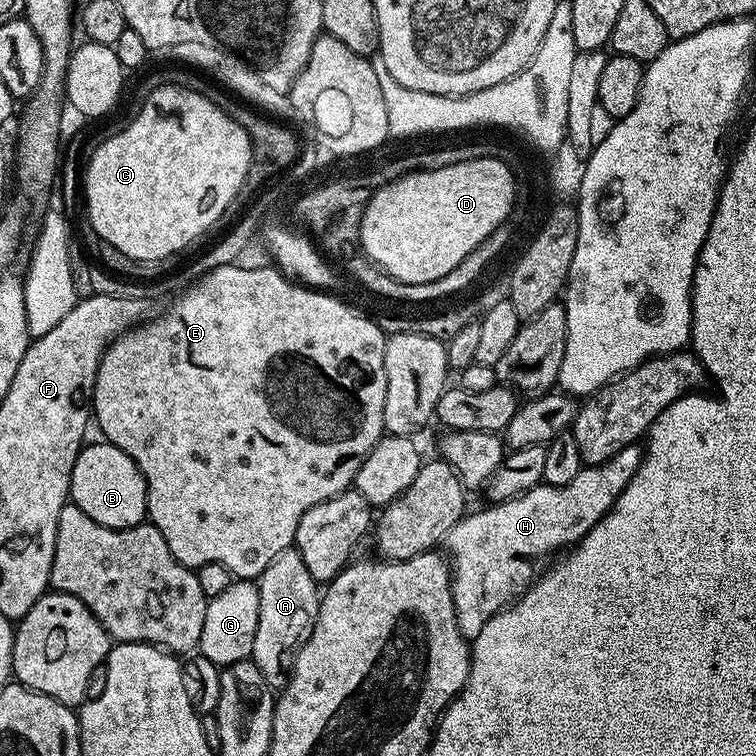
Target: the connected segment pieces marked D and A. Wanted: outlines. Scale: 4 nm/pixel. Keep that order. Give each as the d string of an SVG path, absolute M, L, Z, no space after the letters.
M500 160L458 162L450 166L442 166L442 170L430 170L429 168L425 168L422 172L410 172L403 176L398 176L388 184L384 184L382 187L375 189L363 205L360 237L358 239L359 247L362 249L362 252L364 248L365 254L373 260L374 263L372 264L375 265L377 269L383 270L395 280L400 280L406 284L434 282L435 279L442 278L443 275L449 274L450 270L462 262L462 258L470 254L490 233L508 220L506 219L507 216L511 214L512 210L514 211L518 191L518 184L516 184L516 180L512 176L514 176L513 169L504 165Z
M295 547L282 550L282 554L278 554L278 558L274 558L270 566L266 566L266 570L262 570L258 583L260 628L254 630L250 659L256 663L258 670L262 670L262 678L266 678L269 688L283 690L292 675L295 655L310 638L312 627L318 618L322 592L316 579L306 570L302 554Z

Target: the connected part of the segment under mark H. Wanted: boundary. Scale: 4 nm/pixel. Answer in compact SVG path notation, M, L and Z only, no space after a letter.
M630 444L606 462L582 467L572 482L565 485L542 482L537 488L526 490L526 494L518 498L510 498L501 504L489 503L488 508L480 508L477 512L469 511L450 529L446 547L452 573L452 597L458 630L465 640L476 640L478 634L482 634L482 626L486 626L490 618L494 618L509 604L519 600L532 587L538 576L536 563L544 555L555 557L577 544L586 534L590 534L590 530L594 530L596 523L614 506L622 490L626 490L630 478L638 470L641 459L641 445Z

